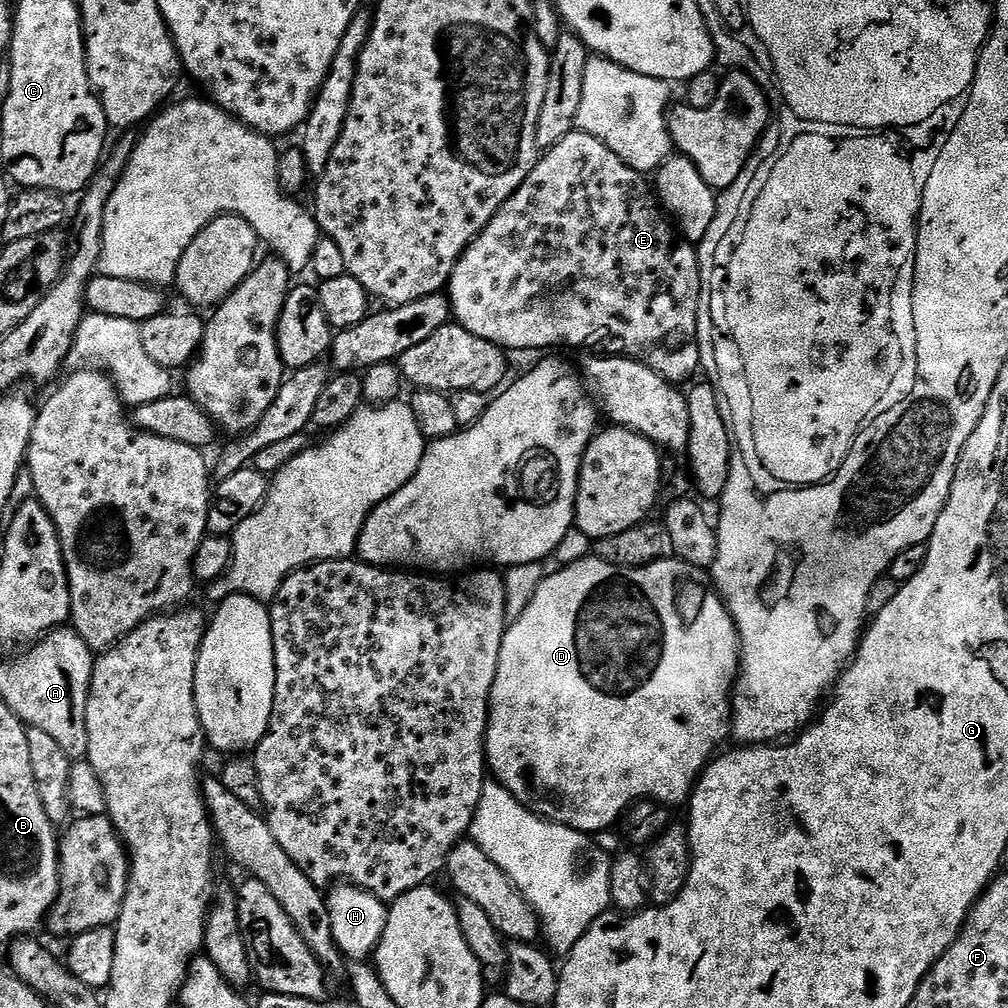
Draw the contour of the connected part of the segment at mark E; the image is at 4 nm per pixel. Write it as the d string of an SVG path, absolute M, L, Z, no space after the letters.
M582 131L571 132L566 138L562 138L562 142L558 142L558 146L547 149L537 159L532 173L526 178L526 182L522 182L522 186L518 186L516 193L498 210L498 214L494 214L494 218L490 218L490 222L482 230L482 234L478 234L478 238L474 238L474 242L460 256L460 260L454 266L452 276L448 280L446 295L449 304L452 305L452 315L455 323L461 324L466 330L470 330L470 334L474 334L478 338L486 338L486 342L497 344L498 347L505 350L511 348L597 348L597 353L606 356L627 356L629 360L637 360L639 364L646 365L650 370L654 370L662 378L669 380L673 386L684 386L693 379L691 378L695 372L701 371L700 367L700 337L702 335L702 313L700 310L700 302L702 293L700 291L700 258L697 249L689 240L685 240L679 231L674 227L671 219L666 215L663 208L660 207L653 189L650 187L641 173L636 172L630 166L626 166L626 162L622 162L622 158L618 158L618 154L614 154L614 150L610 150L598 138L594 138L590 134Z

